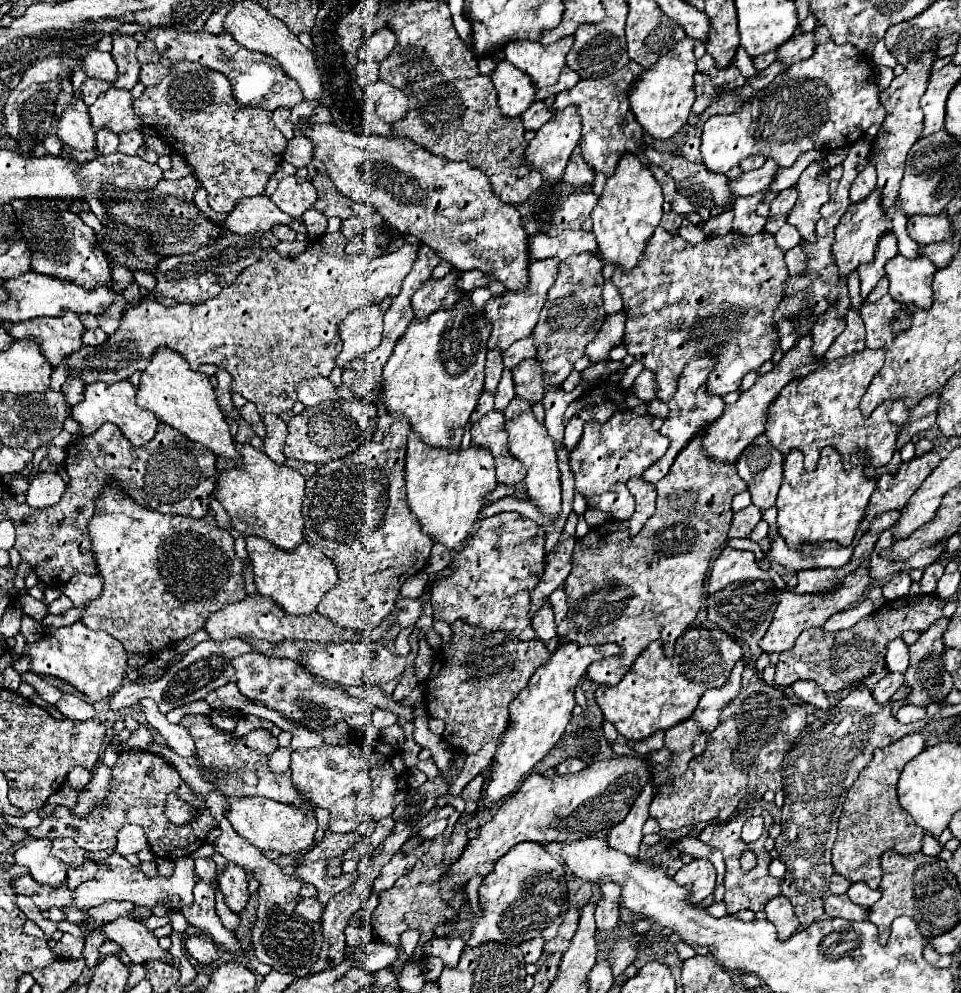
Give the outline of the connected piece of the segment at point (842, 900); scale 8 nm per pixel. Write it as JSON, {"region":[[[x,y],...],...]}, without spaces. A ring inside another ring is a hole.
{"region":[[[826,895],[824,909],[828,917],[840,917],[848,921],[862,921],[868,917],[868,909],[852,903],[846,895]]]}

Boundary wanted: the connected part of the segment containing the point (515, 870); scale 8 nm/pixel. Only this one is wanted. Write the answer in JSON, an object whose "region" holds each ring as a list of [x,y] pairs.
{"region":[[[520,843],[512,847],[494,863],[492,873],[482,879],[480,905],[484,907],[484,917],[474,927],[468,941],[470,947],[482,941],[520,945],[534,937],[544,937],[546,941],[556,937],[564,913],[568,911],[566,873],[560,859],[546,853],[540,843]]]}

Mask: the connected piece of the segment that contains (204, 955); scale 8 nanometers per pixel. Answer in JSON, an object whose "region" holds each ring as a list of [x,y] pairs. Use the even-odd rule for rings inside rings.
{"region":[[[204,933],[200,935],[188,935],[184,939],[184,949],[190,955],[192,961],[196,961],[198,965],[210,965],[218,959],[218,949],[216,943],[210,937],[204,937]]]}

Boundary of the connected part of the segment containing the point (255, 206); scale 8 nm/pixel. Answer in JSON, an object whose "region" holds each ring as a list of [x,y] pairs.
{"region":[[[260,195],[238,201],[236,209],[232,209],[232,213],[228,213],[224,223],[218,223],[218,227],[220,235],[226,233],[246,235],[246,233],[262,233],[278,223],[288,225],[292,221],[294,219],[282,213],[266,195]]]}

